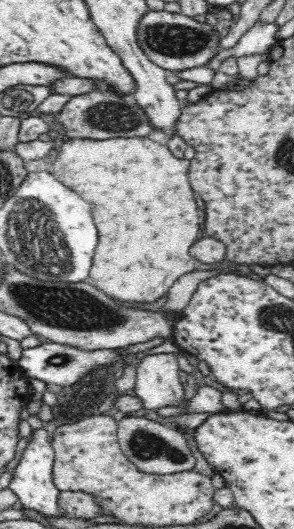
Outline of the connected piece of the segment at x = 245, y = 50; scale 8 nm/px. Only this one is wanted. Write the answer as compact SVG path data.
M256 21L244 35L240 36L234 47L222 49L208 65L218 71L220 62L226 56L234 55L238 58L240 55L269 52L278 43L275 38L277 29L275 23Z

